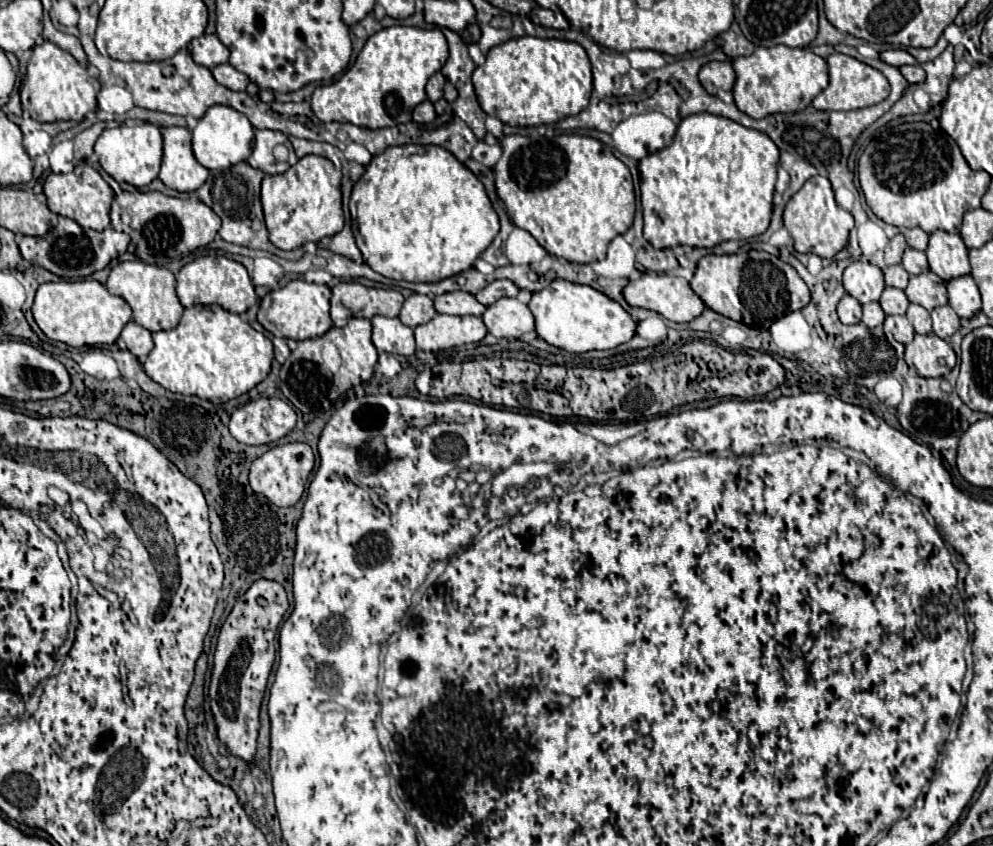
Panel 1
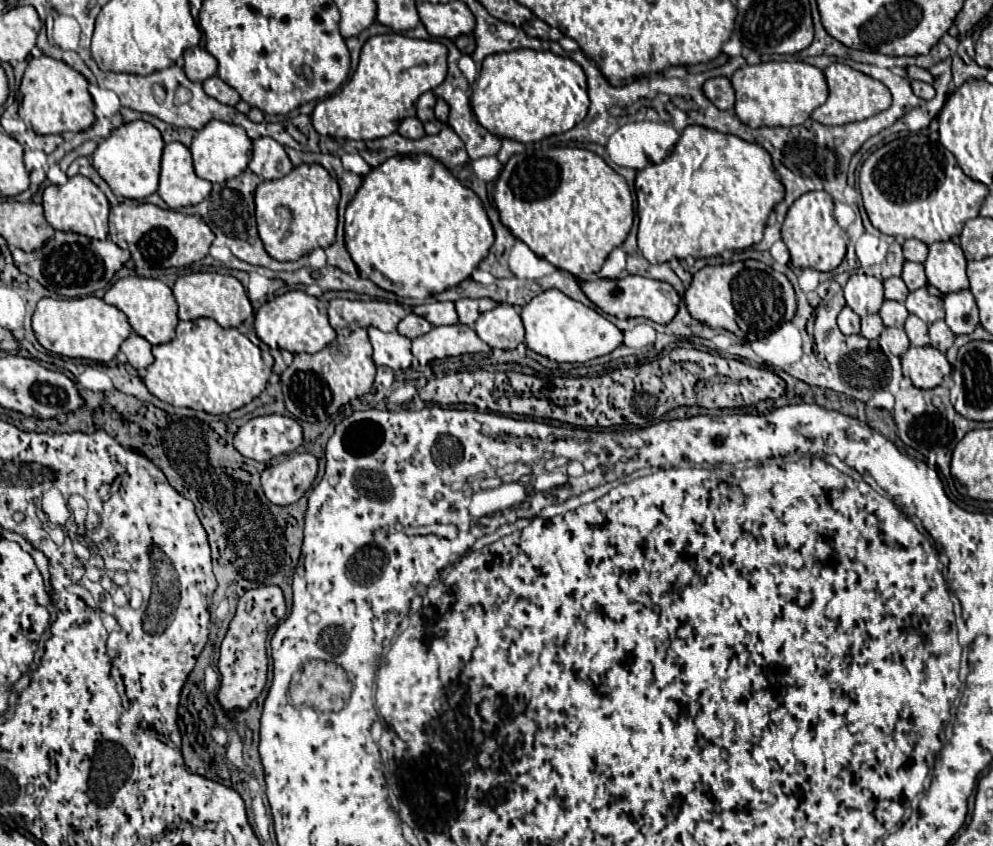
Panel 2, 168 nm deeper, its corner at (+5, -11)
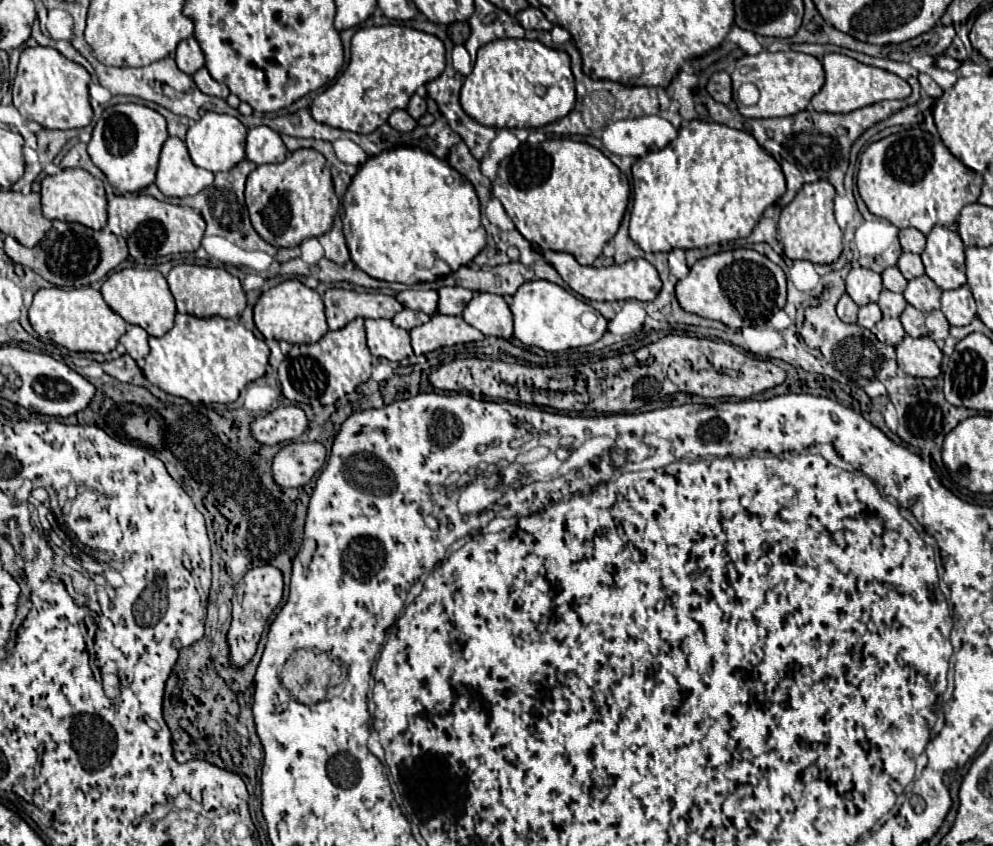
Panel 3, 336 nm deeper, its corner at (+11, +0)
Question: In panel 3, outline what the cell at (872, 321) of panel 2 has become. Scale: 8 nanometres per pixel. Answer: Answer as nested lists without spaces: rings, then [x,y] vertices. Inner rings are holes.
[[[871,303],[871,305],[865,305],[859,309],[859,325],[861,327],[867,327],[867,329],[873,329],[875,323],[881,321],[881,309],[877,303]]]

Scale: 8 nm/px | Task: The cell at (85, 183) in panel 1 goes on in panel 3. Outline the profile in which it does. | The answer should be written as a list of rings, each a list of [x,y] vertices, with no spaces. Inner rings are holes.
[[[63,169],[59,175],[45,177],[41,181],[41,205],[43,205],[43,215],[47,219],[59,219],[67,223],[81,223],[89,229],[103,229],[107,225],[107,199],[105,199],[105,189],[103,181],[95,179],[91,173],[85,169]]]

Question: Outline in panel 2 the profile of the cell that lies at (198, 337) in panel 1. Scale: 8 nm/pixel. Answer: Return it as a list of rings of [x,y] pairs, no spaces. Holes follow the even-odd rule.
[[[211,318],[179,322],[175,340],[153,346],[155,362],[143,378],[147,390],[163,402],[203,410],[207,414],[231,414],[257,398],[271,376],[273,356],[255,346],[237,328],[221,328]]]

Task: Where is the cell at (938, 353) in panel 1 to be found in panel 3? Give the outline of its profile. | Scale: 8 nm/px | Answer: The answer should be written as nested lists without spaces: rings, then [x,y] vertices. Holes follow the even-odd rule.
[[[903,337],[901,341],[901,353],[899,353],[899,345],[895,347],[897,349],[897,363],[901,365],[903,363],[903,369],[907,375],[911,377],[939,377],[941,375],[941,359],[943,359],[943,351],[935,345],[935,341],[931,337],[919,337],[919,339],[913,339],[913,337]]]

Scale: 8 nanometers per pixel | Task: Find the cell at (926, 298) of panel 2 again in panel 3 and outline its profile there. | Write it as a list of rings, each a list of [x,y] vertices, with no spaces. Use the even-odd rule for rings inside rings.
[[[915,277],[909,281],[907,289],[903,291],[905,299],[909,305],[913,305],[915,309],[927,313],[927,311],[933,311],[933,309],[939,309],[939,301],[941,301],[941,289],[927,277]]]

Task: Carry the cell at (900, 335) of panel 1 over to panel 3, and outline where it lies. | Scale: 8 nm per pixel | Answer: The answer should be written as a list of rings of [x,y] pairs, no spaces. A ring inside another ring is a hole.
[[[885,317],[877,327],[875,327],[877,335],[881,337],[881,341],[885,341],[887,345],[897,345],[903,337],[905,337],[905,331],[901,327],[901,321],[899,319],[891,319],[891,317]],[[891,339],[899,339],[899,341],[891,341]]]

